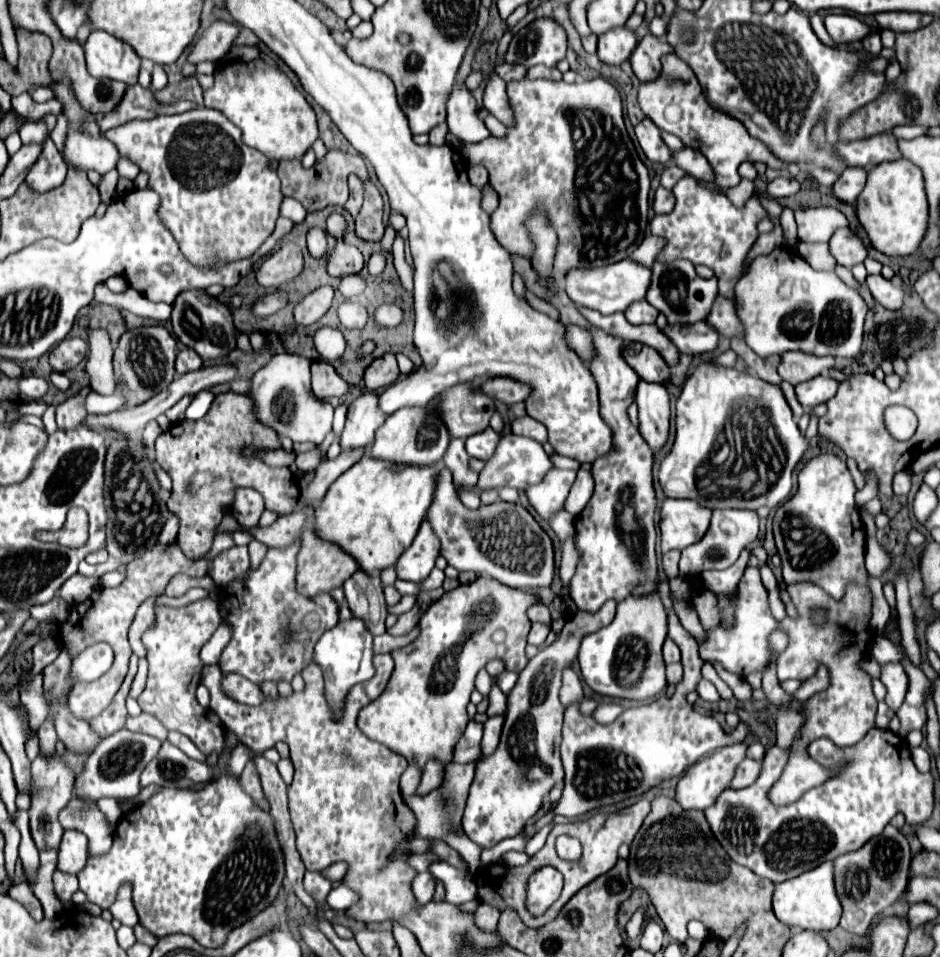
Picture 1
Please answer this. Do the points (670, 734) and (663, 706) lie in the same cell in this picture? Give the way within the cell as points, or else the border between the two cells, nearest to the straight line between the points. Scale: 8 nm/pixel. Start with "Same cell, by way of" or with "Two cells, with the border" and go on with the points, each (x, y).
Same cell, by way of (661, 720)

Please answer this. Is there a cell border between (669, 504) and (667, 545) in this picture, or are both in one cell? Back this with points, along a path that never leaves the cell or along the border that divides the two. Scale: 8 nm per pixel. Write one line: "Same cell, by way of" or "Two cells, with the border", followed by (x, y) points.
Same cell, by way of (680, 526)

